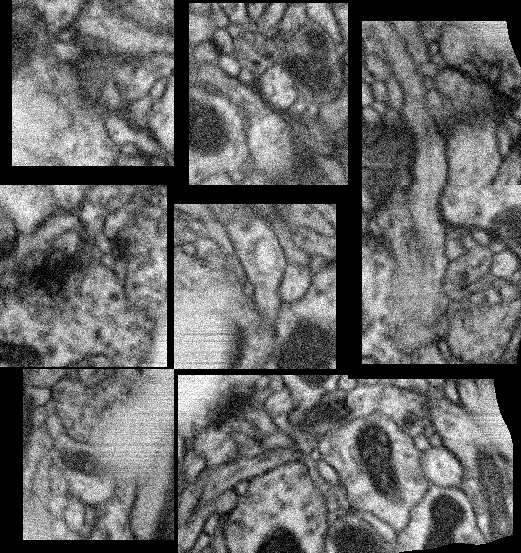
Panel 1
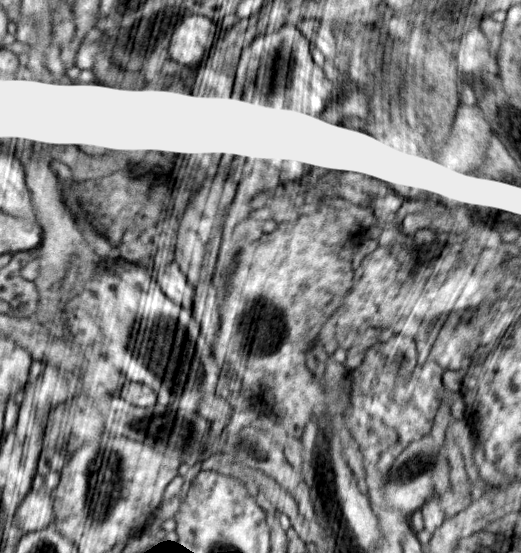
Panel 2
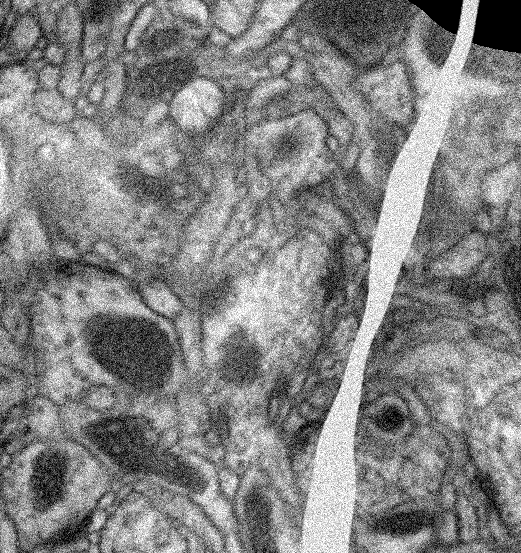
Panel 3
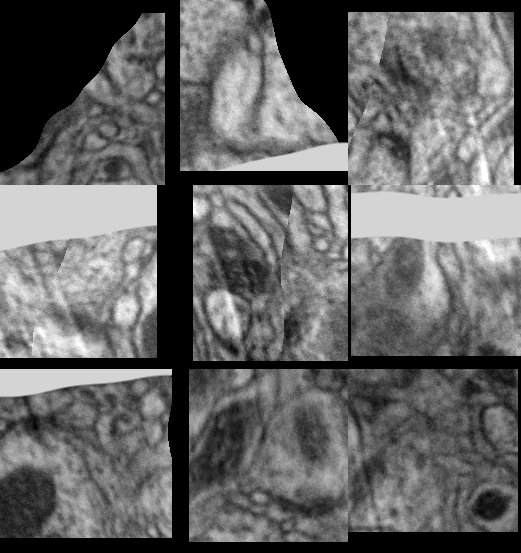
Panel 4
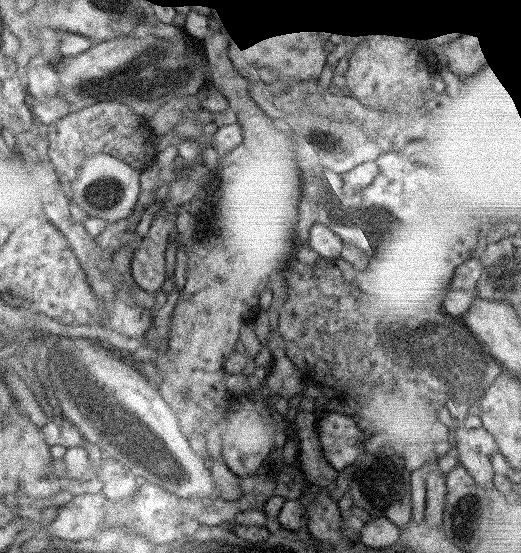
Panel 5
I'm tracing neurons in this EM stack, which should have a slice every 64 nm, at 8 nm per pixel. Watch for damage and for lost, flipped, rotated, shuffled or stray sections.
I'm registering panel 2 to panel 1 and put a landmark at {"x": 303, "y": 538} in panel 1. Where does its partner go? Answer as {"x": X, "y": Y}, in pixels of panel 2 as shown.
{"x": 201, "y": 550}

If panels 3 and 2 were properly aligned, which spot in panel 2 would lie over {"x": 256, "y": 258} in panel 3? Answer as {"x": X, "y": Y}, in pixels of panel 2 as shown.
{"x": 271, "y": 228}

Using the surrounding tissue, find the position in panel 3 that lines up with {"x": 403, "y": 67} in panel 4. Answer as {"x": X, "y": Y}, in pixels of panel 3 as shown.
{"x": 277, "y": 376}

